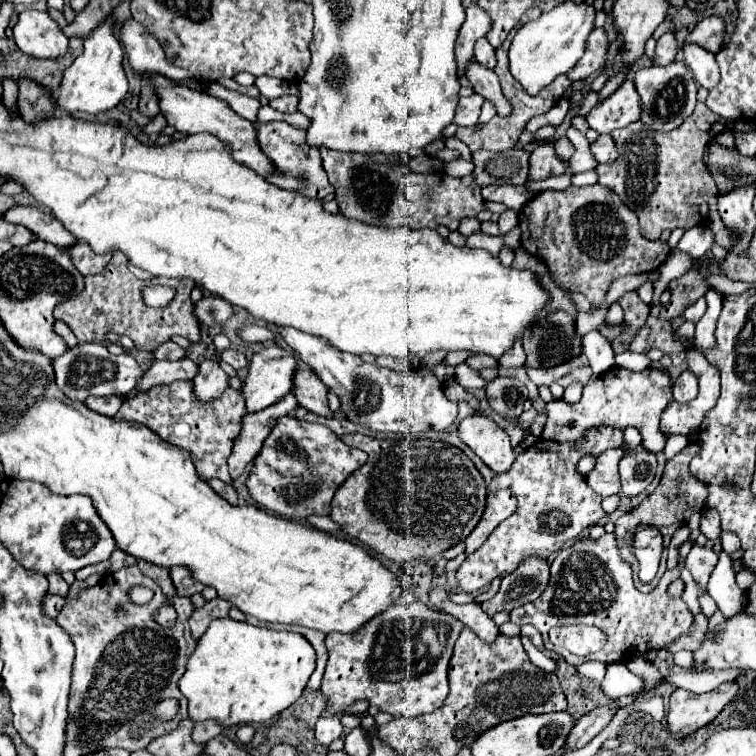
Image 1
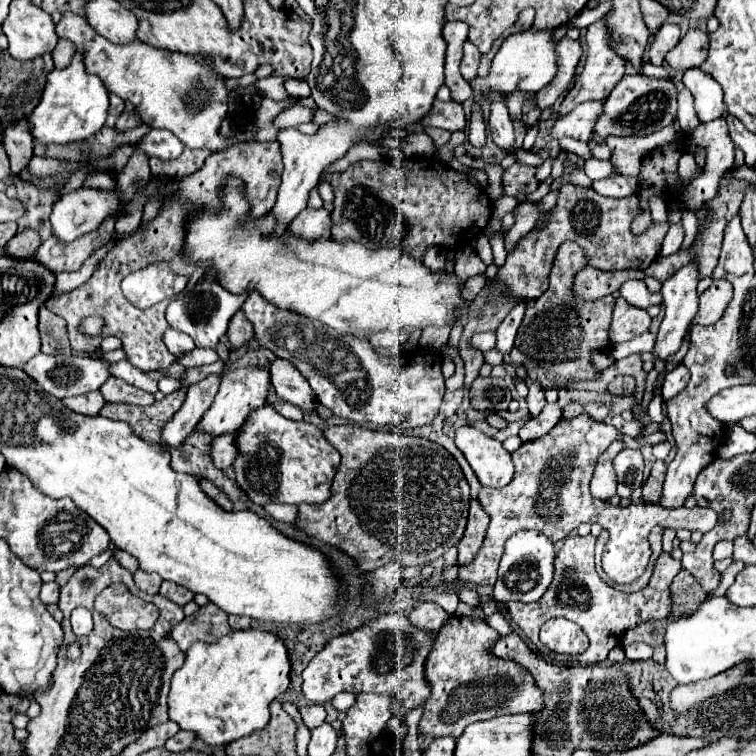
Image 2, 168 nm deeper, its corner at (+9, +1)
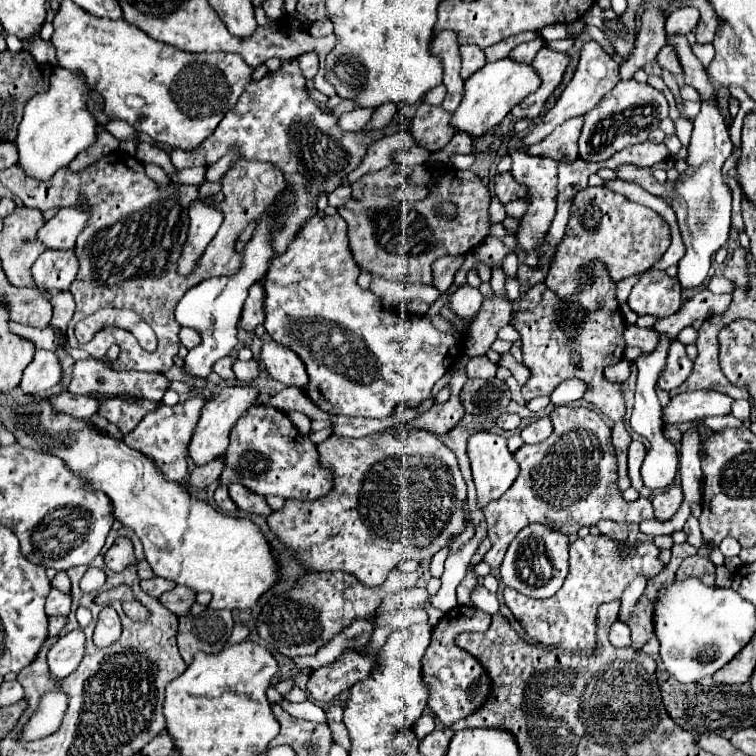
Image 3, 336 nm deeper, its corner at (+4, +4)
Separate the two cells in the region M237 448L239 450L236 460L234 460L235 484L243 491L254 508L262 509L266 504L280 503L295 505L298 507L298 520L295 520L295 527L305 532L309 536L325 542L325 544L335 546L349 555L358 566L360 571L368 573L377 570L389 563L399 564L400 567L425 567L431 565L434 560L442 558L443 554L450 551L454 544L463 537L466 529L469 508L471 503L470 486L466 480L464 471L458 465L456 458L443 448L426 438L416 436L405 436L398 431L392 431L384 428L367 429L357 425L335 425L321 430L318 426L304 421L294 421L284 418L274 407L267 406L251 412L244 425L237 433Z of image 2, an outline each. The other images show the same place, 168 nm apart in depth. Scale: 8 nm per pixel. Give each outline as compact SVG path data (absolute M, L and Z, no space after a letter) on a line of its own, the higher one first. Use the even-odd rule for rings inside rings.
M274 407L251 412L237 433L239 450L234 460L235 484L243 491L254 508L266 504L317 505L331 496L334 475L338 471L340 453L325 440L318 426L284 418Z
M335 425L330 426L323 430L325 440L336 448L336 451L340 453L341 461L338 466L338 471L334 475L333 484L331 486L331 496L323 502L322 504L311 505L311 504L300 504L298 505L299 515L298 520L295 520L295 527L299 530L305 532L309 536L325 542L325 544L335 546L335 548L340 549L349 555L358 566L360 571L368 573L373 570L377 570L382 566L389 563L399 564L400 567L425 567L431 565L434 560L442 558L443 554L450 551L454 544L458 545L458 541L463 537L464 531L466 529L469 508L471 503L470 497L470 486L466 480L464 471L458 465L456 458L443 448L440 444L436 444L426 438L419 438L416 436L405 436L398 431L392 431L384 428L379 429L367 429L359 427L357 425Z

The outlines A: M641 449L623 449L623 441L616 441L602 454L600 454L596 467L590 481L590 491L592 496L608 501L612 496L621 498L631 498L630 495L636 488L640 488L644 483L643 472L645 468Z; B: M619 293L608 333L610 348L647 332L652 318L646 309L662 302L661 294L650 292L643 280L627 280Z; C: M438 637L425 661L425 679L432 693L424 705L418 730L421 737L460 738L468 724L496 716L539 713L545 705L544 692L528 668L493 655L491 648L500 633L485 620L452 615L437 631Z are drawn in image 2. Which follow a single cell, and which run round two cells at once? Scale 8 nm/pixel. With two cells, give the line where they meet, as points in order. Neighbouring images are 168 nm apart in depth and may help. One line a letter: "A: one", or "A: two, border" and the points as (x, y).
A: two, border (623, 449), (612, 461), (612, 467), (616, 476), (617, 494)
B: two, border (620, 296), (633, 306), (645, 309)
C: one

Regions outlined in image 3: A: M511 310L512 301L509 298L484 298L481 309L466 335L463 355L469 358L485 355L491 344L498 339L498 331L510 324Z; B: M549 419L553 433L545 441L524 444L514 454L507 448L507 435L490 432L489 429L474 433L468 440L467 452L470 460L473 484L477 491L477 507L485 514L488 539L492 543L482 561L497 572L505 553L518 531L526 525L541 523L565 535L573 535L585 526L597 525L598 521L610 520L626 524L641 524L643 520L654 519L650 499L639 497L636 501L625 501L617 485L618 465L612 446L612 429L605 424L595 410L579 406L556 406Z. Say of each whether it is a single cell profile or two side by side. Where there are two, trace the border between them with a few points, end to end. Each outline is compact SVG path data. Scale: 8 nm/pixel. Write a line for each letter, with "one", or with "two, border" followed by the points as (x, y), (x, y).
A: one
B: two, border (514, 454), (514, 459), (518, 465), (516, 478), (502, 494), (492, 500), (482, 510)

